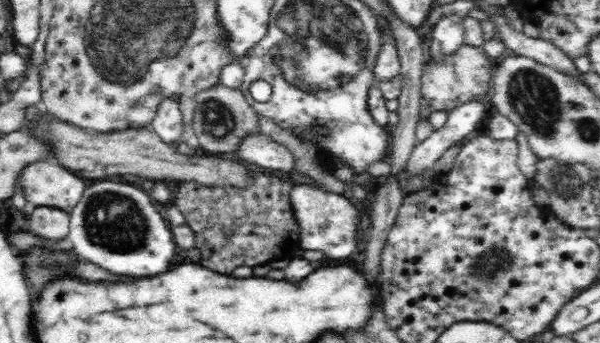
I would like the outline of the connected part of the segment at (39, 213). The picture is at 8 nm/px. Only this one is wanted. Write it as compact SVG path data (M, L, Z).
M48 206L29 208L28 218L31 233L49 241L66 241L69 234L70 218L64 210Z

